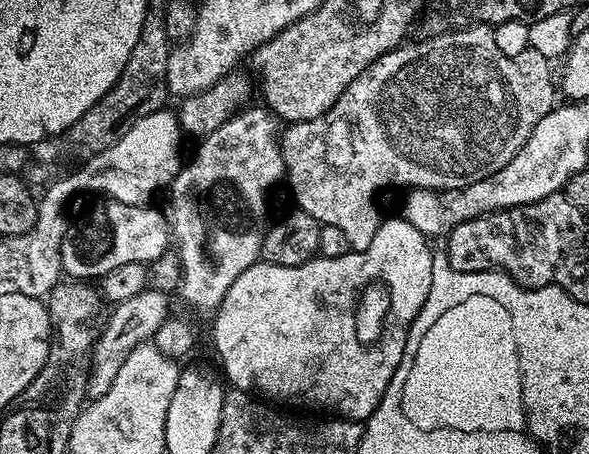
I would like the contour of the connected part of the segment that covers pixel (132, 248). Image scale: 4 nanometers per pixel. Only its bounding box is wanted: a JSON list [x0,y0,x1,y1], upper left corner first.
[60,198,171,281]

